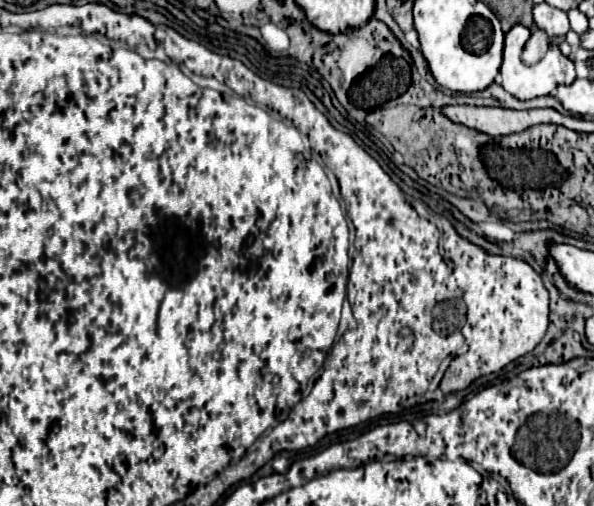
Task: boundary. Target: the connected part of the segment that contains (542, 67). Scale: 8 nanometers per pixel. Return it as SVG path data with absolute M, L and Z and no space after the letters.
M513 25L513 29L509 29L505 33L505 51L503 51L503 65L501 65L501 79L503 79L501 85L505 91L509 91L517 99L527 101L533 97L549 95L561 83L571 85L575 81L575 63L569 57L565 57L559 51L559 45L555 45L555 43L549 45L547 55L539 63L535 63L535 65L521 63L521 51L523 51L523 45L527 43L527 39L529 39L529 29L523 25Z

